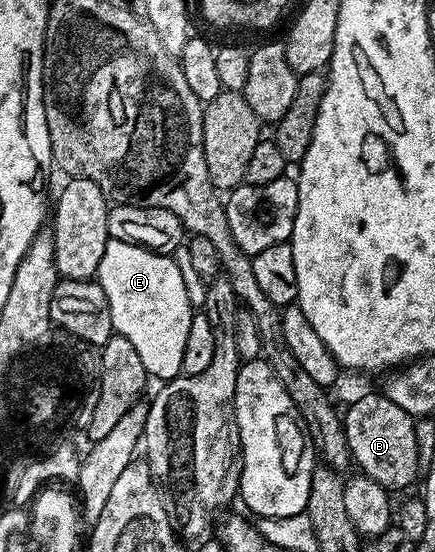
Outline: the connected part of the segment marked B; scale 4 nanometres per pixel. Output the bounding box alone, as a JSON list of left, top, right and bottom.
[344,392,418,488]

